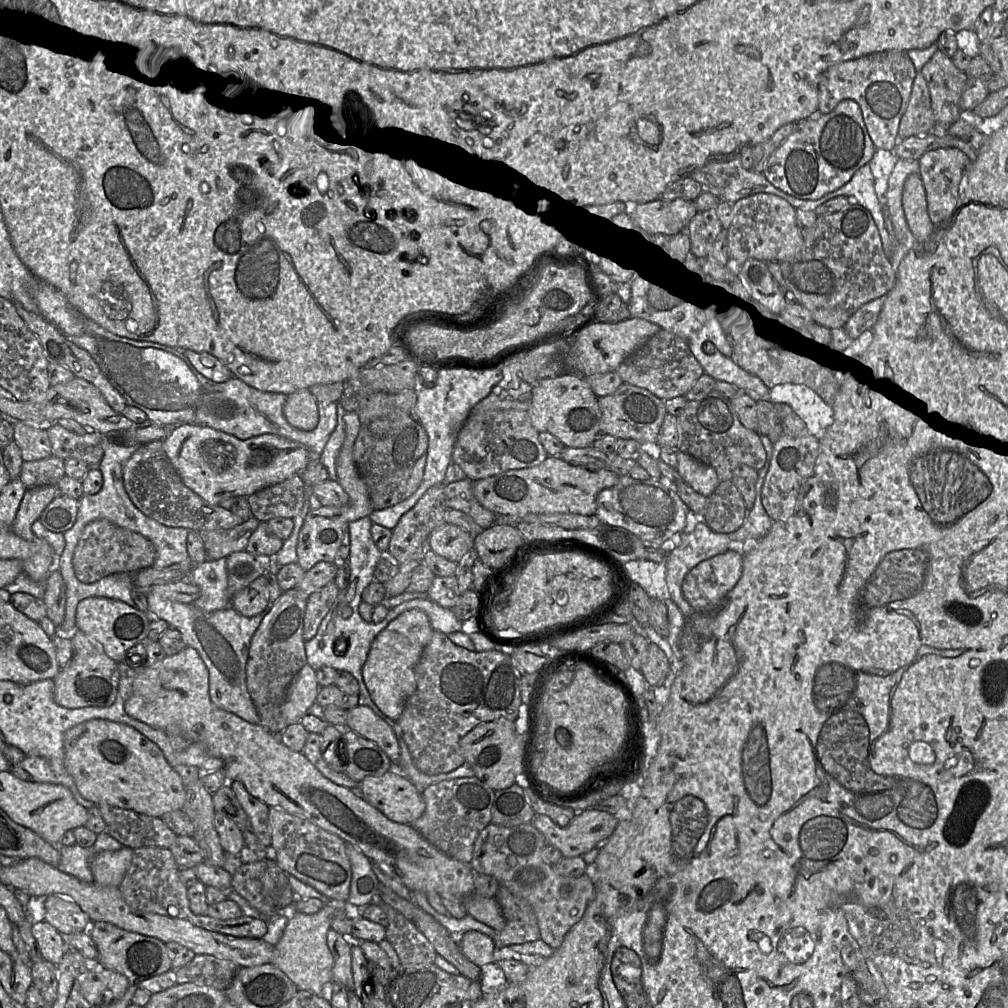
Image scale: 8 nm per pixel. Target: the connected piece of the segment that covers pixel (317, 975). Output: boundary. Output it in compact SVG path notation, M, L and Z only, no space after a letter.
M329 900L318 912L314 914L294 913L278 943L274 946L272 963L283 971L298 990L307 990L316 995L323 996L325 985L333 983L332 968L333 956L327 945L327 933L336 916L352 916L353 921L361 917L361 909L347 902Z

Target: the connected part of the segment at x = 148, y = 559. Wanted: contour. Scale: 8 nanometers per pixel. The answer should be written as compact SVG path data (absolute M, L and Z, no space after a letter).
M96 519L83 528L74 549L72 565L78 580L93 583L110 574L150 568L154 559L155 548L147 538L106 519Z

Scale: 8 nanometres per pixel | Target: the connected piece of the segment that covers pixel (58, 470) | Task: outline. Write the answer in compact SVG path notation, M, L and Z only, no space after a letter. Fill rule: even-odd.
M55 456L24 461L19 478L27 489L44 485L57 485L65 476L64 460Z

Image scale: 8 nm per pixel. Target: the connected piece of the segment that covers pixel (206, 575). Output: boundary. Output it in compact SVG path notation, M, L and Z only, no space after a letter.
M226 558L206 560L195 565L180 581L187 581L196 585L200 596L192 604L204 612L223 610L231 606L229 597Z

